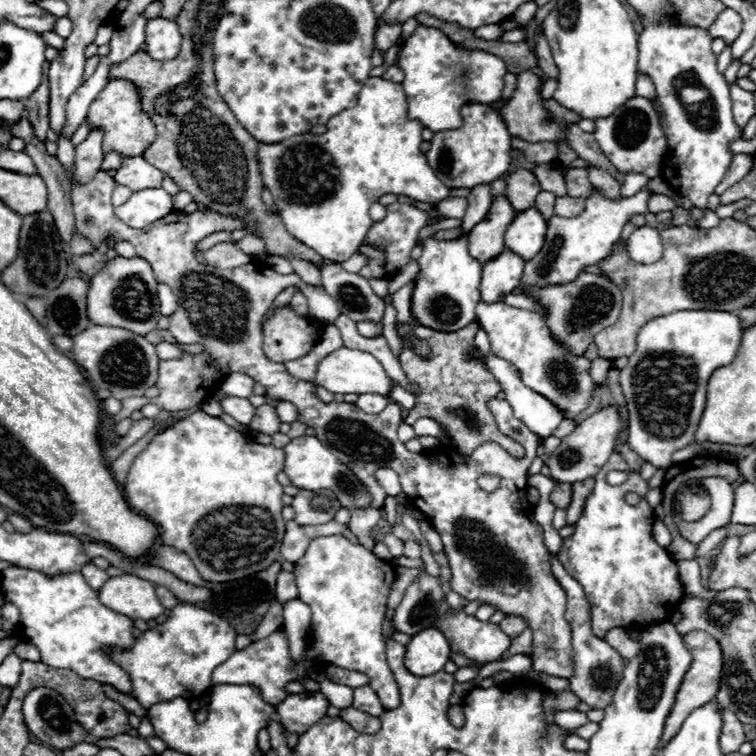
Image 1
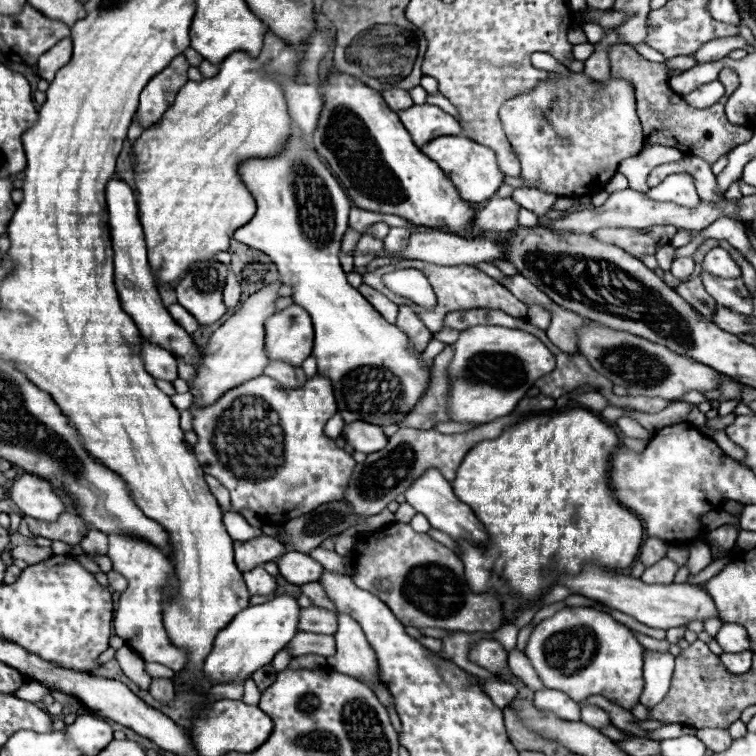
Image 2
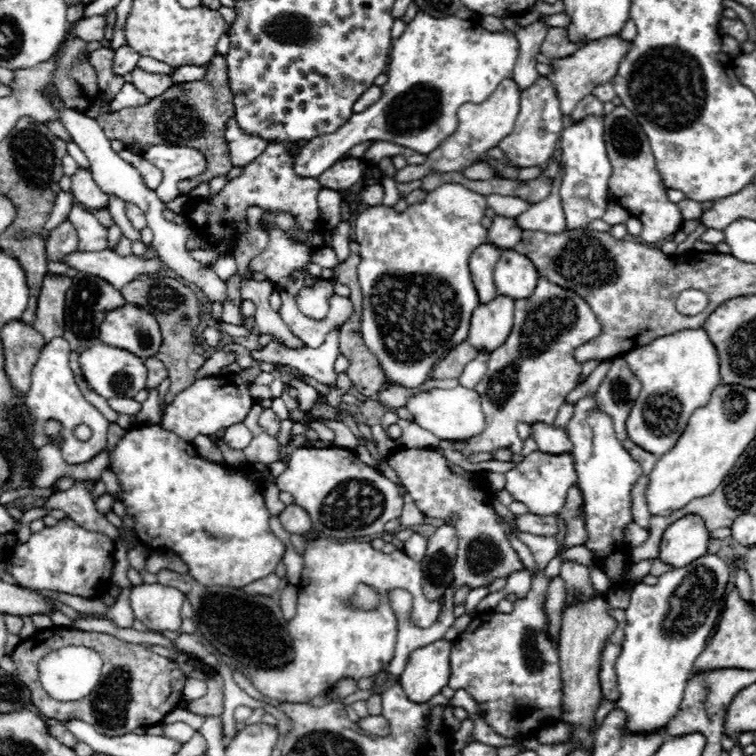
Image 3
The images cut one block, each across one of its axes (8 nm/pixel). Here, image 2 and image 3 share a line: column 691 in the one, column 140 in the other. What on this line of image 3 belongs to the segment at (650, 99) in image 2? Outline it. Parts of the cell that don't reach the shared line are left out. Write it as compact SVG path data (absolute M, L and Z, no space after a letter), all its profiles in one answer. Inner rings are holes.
M98 48L90 54L90 64L96 70L97 83L106 97L98 114L98 124L102 126L108 140L120 140L126 150L132 150L134 154L144 154L154 144L166 144L166 146L188 146L204 154L208 168L202 172L196 180L186 180L178 184L178 190L190 192L202 182L210 182L212 178L228 174L232 168L224 128L226 122L234 116L234 104L232 94L228 88L226 78L226 62L222 54L214 54L214 58L206 64L206 76L202 80L194 82L178 82L172 84L170 90L164 94L152 98L144 106L136 108L124 108L120 112L109 112L109 104L124 85L125 80L112 72L114 51L110 48Z

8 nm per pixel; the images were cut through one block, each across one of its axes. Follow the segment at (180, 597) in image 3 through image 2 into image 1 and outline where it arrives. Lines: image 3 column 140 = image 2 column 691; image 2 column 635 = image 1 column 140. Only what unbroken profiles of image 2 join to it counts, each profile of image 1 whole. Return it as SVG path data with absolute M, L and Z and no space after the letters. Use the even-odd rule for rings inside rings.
M132 574L108 578L98 590L98 598L104 606L126 614L132 620L152 620L166 612L156 596L154 584Z

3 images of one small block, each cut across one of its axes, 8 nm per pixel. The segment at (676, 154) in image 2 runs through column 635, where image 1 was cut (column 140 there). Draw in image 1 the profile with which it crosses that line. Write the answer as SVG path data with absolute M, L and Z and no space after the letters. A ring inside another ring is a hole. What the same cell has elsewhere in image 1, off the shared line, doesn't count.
M142 156L122 158L124 168L120 168L114 178L120 186L128 186L130 190L144 190L146 186L162 186L162 172L148 164Z

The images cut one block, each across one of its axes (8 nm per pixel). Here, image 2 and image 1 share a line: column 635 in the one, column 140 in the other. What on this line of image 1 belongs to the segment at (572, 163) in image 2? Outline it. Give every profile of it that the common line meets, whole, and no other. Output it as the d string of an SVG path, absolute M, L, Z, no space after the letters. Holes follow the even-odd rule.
M108 78L108 84L98 94L96 104L92 104L92 108L88 110L86 122L88 122L90 130L98 128L102 132L104 156L108 152L116 152L120 156L142 156L144 150L156 140L156 126L148 118L148 114L144 114L138 88L130 80Z

